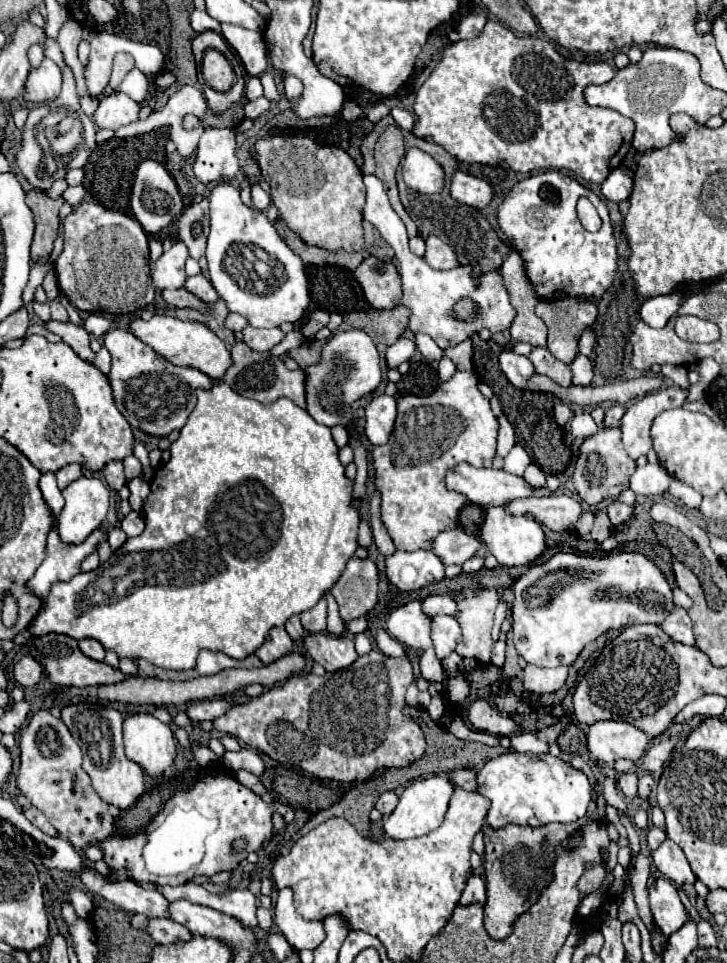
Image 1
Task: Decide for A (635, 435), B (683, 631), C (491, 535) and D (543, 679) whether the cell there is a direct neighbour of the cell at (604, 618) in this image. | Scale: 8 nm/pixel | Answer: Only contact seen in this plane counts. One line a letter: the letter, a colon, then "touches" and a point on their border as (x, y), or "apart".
A: apart
B: touches (666, 615)
C: touches (532, 563)
D: touches (548, 667)

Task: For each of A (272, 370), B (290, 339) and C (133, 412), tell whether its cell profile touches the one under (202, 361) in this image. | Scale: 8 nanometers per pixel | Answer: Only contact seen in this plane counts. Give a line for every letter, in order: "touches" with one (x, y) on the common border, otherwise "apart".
A: touches (230, 365)
B: apart
C: touches (167, 359)

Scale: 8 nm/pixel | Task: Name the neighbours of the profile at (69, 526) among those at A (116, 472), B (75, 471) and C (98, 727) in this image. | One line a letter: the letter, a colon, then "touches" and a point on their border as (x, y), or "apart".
A: touches (105, 482)
B: touches (73, 481)
C: apart

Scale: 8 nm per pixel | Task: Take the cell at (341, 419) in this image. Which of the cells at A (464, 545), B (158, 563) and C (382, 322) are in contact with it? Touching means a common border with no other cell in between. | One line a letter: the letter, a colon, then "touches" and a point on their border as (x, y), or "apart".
A: apart
B: touches (315, 420)
C: touches (373, 343)

